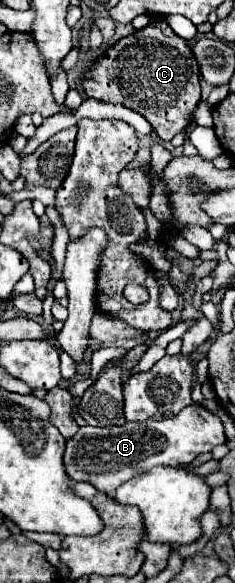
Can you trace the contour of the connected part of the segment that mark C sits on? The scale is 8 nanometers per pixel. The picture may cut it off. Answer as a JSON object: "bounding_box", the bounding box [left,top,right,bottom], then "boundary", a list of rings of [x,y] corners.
{"bounding_box":[80,18,200,140],"boundary":[[[162,18],[120,38],[90,66],[80,82],[90,98],[124,104],[142,114],[162,140],[172,140],[176,134],[184,132],[200,102],[200,68],[194,52],[188,42],[170,32],[170,26]]]}

